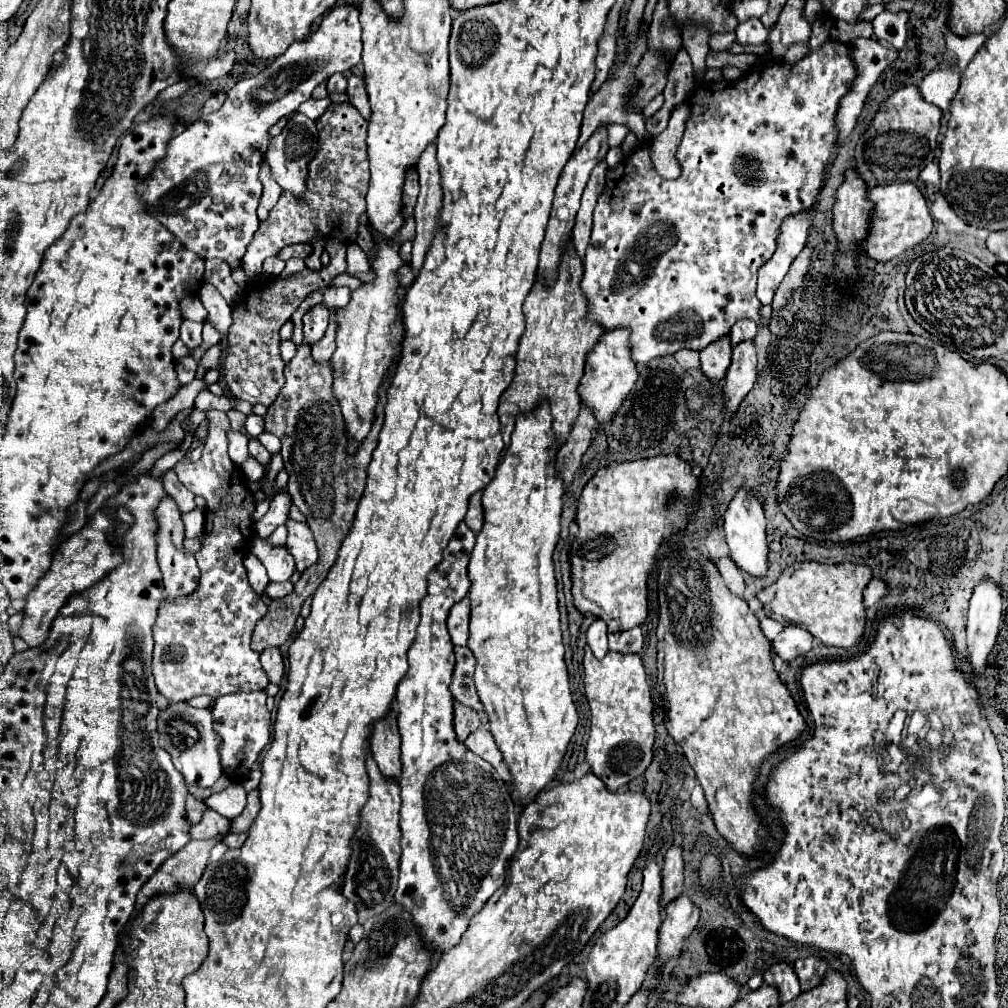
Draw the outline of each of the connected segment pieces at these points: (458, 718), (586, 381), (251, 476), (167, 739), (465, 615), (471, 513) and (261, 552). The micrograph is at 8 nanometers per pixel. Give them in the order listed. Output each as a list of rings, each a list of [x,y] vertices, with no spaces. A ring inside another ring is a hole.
[[[455,703],[455,733],[457,733],[457,739],[459,741],[465,741],[467,735],[475,729],[479,729],[481,725],[481,715],[479,711],[475,713],[471,707],[467,705],[461,705],[461,703]]]
[[[615,329],[615,331],[609,331],[607,335],[601,335],[595,351],[591,351],[591,355],[587,357],[585,375],[579,383],[579,397],[581,397],[581,403],[593,413],[599,427],[613,423],[617,409],[623,405],[623,401],[627,399],[629,391],[633,389],[639,377],[635,369],[635,361],[629,355],[631,353],[629,333],[631,331],[627,329]]]
[[[255,459],[245,461],[245,463],[241,465],[241,473],[245,475],[245,479],[247,479],[247,481],[257,481],[257,479],[261,479],[261,477],[265,475],[263,467],[261,467]]]
[[[179,701],[179,703],[169,703],[167,709],[163,709],[159,713],[159,743],[165,751],[169,751],[173,765],[177,767],[177,771],[183,773],[187,785],[199,785],[199,787],[213,787],[213,783],[223,775],[223,767],[221,767],[221,755],[219,755],[219,747],[221,747],[221,737],[215,733],[213,729],[213,721],[211,721],[211,709],[195,709],[191,707],[187,701]],[[177,719],[185,719],[187,723],[195,725],[199,731],[197,739],[191,737],[183,737],[177,733],[175,721]]]
[[[467,597],[461,599],[455,607],[451,607],[447,627],[453,645],[467,645],[469,639],[469,599]]]
[[[477,491],[471,499],[469,499],[469,511],[465,515],[465,523],[475,531],[479,533],[481,527],[483,527],[483,505],[481,505],[481,497],[483,493]]]
[[[255,537],[255,543],[251,545],[251,553],[263,563],[269,579],[275,583],[285,583],[295,573],[295,561],[291,559],[285,547],[271,547],[263,539]]]

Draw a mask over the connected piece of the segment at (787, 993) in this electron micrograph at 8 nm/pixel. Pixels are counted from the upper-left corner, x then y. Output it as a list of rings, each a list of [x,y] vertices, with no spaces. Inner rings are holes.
[[[775,963],[775,965],[771,965],[763,973],[763,979],[765,979],[765,983],[775,985],[779,989],[783,1003],[795,999],[801,993],[799,979],[797,979],[797,973],[795,973],[791,963]]]

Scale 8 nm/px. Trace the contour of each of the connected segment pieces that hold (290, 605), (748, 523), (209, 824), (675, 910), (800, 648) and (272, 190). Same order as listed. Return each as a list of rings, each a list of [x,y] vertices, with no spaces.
[[[297,345],[295,357],[285,365],[285,385],[279,391],[275,403],[269,407],[265,419],[265,431],[277,435],[283,443],[281,455],[285,461],[285,469],[289,473],[287,491],[291,493],[293,503],[307,517],[307,523],[315,535],[319,547],[319,563],[301,573],[301,579],[295,583],[295,591],[283,599],[273,599],[269,603],[267,615],[257,623],[251,649],[261,653],[267,647],[281,647],[291,633],[295,631],[295,621],[299,617],[303,601],[317,591],[317,587],[327,577],[329,569],[337,559],[337,551],[341,547],[343,537],[351,529],[353,515],[357,511],[359,499],[363,495],[367,467],[371,463],[371,455],[377,447],[377,437],[383,427],[383,409],[387,405],[387,389],[391,383],[391,375],[387,375],[379,387],[379,401],[375,407],[375,421],[371,425],[369,435],[357,447],[355,453],[347,451],[349,435],[343,421],[343,413],[339,407],[339,399],[333,393],[333,369],[329,363],[315,363],[311,355],[311,345]]]
[[[745,489],[733,497],[725,511],[725,537],[731,549],[731,559],[753,577],[767,577],[769,571],[769,545],[767,545],[767,521],[761,503]]]
[[[207,807],[197,825],[191,827],[191,839],[209,839],[217,835],[225,835],[229,831],[229,819],[219,815],[215,809]]]
[[[685,893],[665,905],[665,921],[659,929],[659,959],[655,961],[657,967],[663,967],[669,959],[681,955],[683,939],[695,929],[699,913],[701,909]]]
[[[785,627],[773,639],[773,649],[783,661],[793,661],[813,649],[813,637],[801,627]]]
[[[267,161],[261,163],[261,171],[259,171],[259,179],[263,183],[263,197],[261,197],[261,203],[257,207],[257,216],[261,221],[267,219],[267,213],[273,209],[273,205],[279,201],[281,197],[281,187],[277,185],[277,181],[273,179],[271,175],[271,167]]]

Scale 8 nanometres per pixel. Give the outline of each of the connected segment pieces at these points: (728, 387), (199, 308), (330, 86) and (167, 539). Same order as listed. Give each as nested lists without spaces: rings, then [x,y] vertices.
[[[743,341],[733,347],[733,359],[727,369],[725,389],[723,389],[725,399],[727,399],[725,401],[727,403],[725,419],[729,419],[729,415],[735,413],[735,409],[743,401],[743,397],[751,391],[755,377],[757,377],[755,365],[757,365],[757,357],[755,357],[755,343],[753,341]]]
[[[187,295],[181,299],[181,313],[185,319],[191,319],[191,321],[205,321],[205,315],[207,315],[197,295]]]
[[[343,73],[331,75],[331,79],[327,81],[327,91],[333,93],[333,91],[345,91],[345,89],[347,89],[347,77]]]
[[[165,495],[157,509],[155,509],[155,519],[159,523],[159,529],[155,533],[157,539],[157,561],[163,573],[163,585],[165,585],[165,597],[179,597],[179,595],[189,595],[197,589],[199,585],[199,567],[195,563],[193,553],[183,549],[183,521],[181,521],[181,511],[171,495]]]

